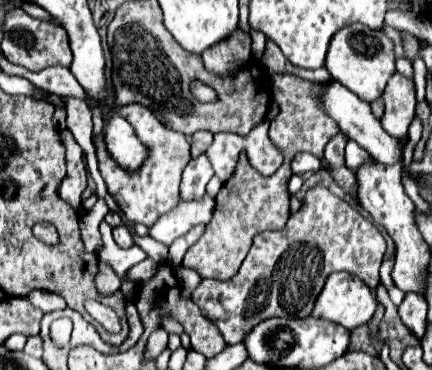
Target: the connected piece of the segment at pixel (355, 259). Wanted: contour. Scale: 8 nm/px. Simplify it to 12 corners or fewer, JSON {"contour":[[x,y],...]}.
{"contour":[[326,186],[194,304],[238,344],[308,318],[326,278],[380,284],[386,240]]}

